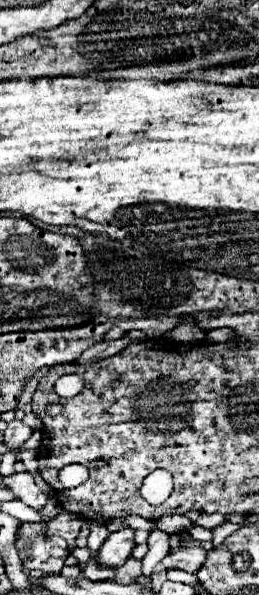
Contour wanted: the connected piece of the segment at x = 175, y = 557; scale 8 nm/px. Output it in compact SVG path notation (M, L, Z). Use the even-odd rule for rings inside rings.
M182 547L178 551L170 551L160 565L164 569L182 569L188 573L196 573L206 559L206 549L202 547Z

